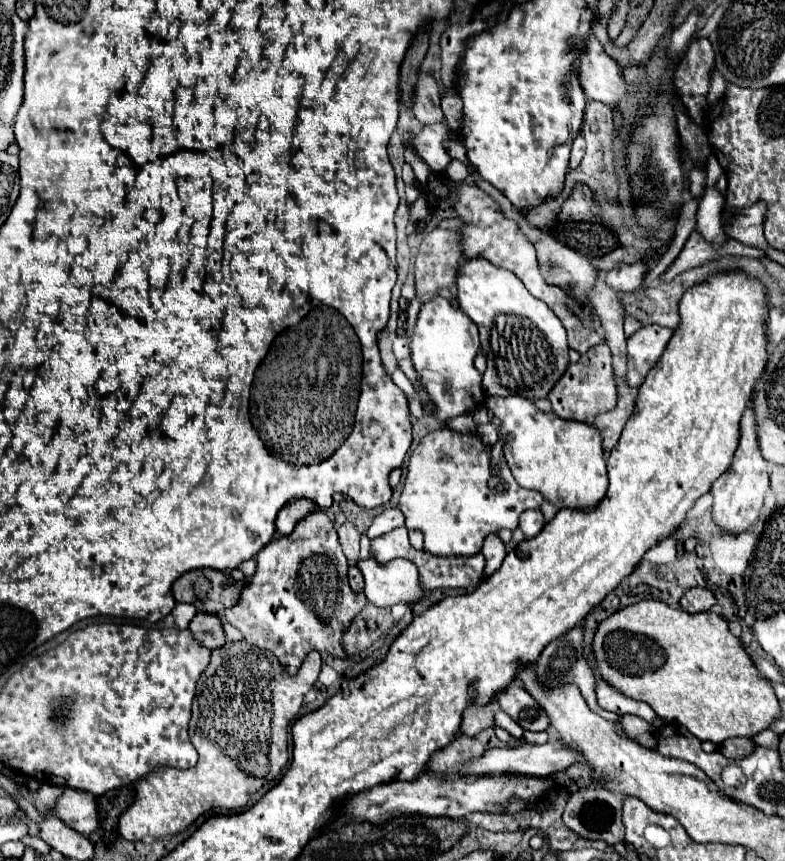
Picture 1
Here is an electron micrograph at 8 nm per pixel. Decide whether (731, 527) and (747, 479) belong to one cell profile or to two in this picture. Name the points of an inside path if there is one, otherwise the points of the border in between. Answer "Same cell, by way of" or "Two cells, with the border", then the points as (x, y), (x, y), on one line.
Same cell, by way of (731, 518)

